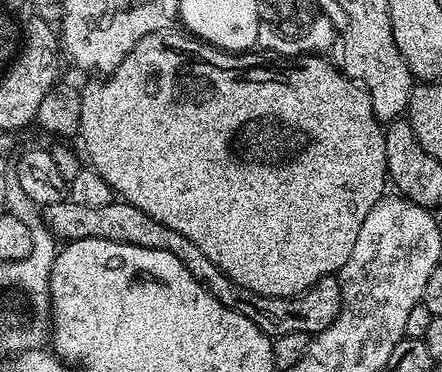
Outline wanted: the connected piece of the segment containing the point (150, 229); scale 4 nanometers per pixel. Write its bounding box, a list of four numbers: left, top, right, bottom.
[43,198,341,338]

